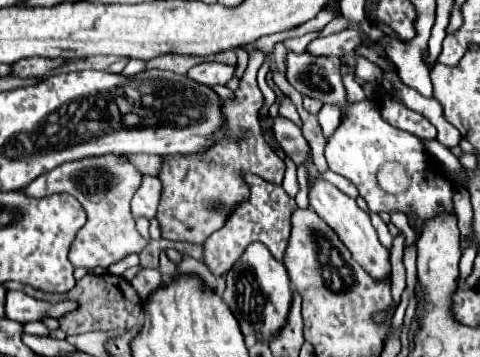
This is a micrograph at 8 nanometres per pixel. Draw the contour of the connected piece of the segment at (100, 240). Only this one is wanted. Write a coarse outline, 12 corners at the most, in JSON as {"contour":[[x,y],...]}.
{"contour":[[125,156],[65,162],[21,192],[75,196],[87,210],[69,262],[95,268],[141,252]]}

